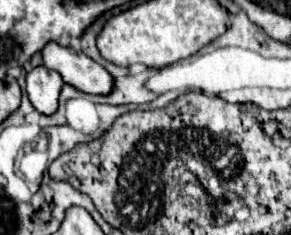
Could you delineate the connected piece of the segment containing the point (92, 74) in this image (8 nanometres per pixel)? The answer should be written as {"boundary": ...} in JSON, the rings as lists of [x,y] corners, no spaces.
{"boundary":[[[50,42],[42,50],[42,58],[46,68],[56,70],[62,80],[86,94],[112,94],[114,78],[112,74],[88,58],[84,52],[74,50],[72,46],[60,46]]]}

